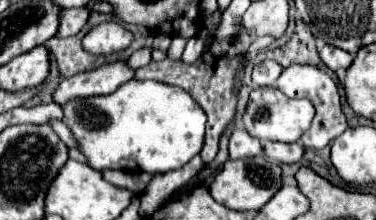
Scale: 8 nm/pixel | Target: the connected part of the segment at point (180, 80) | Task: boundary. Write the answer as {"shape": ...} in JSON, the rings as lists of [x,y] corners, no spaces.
{"shape":[[[239,20],[237,32],[231,38],[219,40],[215,36],[215,32],[209,32],[205,26],[201,26],[197,30],[197,38],[201,38],[205,44],[197,62],[187,64],[181,58],[179,60],[165,58],[161,62],[151,62],[151,64],[139,68],[135,72],[135,78],[143,78],[143,80],[153,78],[153,80],[159,80],[165,84],[175,84],[175,86],[187,90],[197,100],[197,104],[207,114],[207,132],[205,132],[205,144],[201,150],[201,158],[205,164],[211,164],[219,152],[219,140],[221,140],[223,132],[235,118],[237,86],[241,84],[241,76],[237,76],[237,72],[243,70],[243,66],[245,66],[245,56],[247,56],[249,46],[253,44],[253,38],[249,36],[249,32],[245,32],[245,26],[241,24],[241,20]]]}

